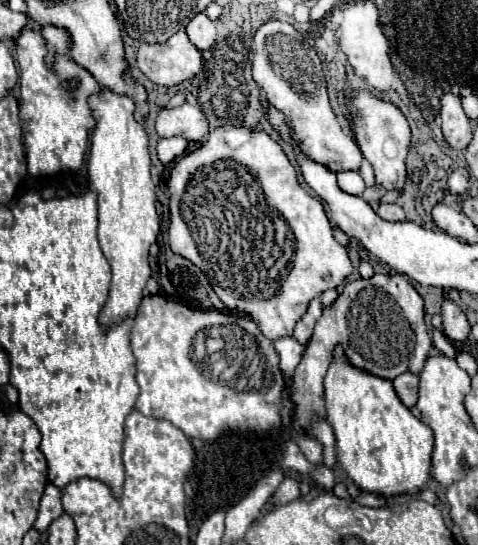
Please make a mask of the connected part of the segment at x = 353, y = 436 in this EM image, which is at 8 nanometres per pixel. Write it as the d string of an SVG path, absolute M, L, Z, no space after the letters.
M336 348L334 364L326 378L326 420L336 436L336 458L342 470L362 492L392 498L398 494L420 494L430 480L434 434L432 428L412 416L398 400L392 382L356 370Z

